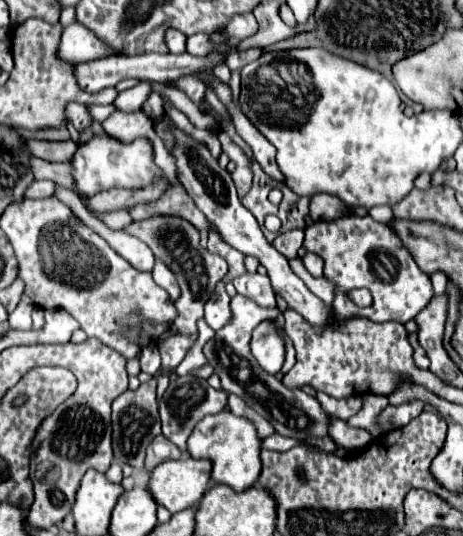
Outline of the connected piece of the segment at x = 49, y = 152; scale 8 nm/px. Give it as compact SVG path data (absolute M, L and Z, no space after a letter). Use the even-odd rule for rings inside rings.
M28 139L30 153L34 157L40 157L44 161L60 163L60 161L70 161L76 151L76 143L72 139L68 141L38 141L38 139Z

